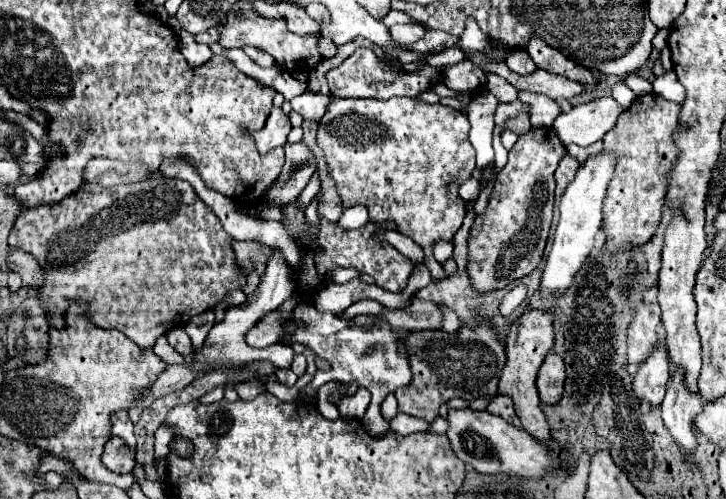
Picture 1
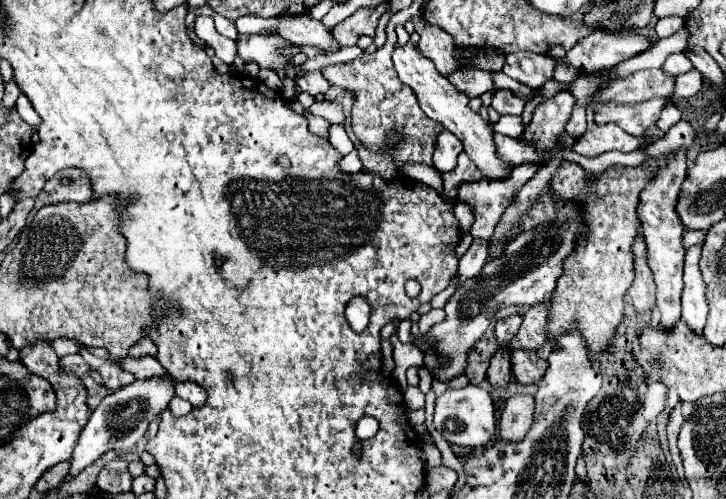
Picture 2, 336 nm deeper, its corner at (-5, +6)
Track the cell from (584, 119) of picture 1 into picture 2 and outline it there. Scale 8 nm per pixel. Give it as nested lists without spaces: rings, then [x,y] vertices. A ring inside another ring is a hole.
[[[671,54],[667,60],[665,60],[665,64],[663,64],[663,70],[667,72],[667,74],[673,74],[673,76],[679,76],[679,74],[685,74],[685,72],[689,72],[693,68],[693,64],[691,64],[691,60],[685,56],[685,54]]]

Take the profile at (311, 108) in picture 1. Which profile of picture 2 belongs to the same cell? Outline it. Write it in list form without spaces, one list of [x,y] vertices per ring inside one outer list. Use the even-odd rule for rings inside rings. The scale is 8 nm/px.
[[[319,70],[307,72],[303,76],[297,76],[295,84],[299,86],[299,90],[309,92],[311,96],[317,96],[317,98],[321,98],[327,92],[327,88],[329,88],[329,82],[325,80],[325,76],[321,76]]]

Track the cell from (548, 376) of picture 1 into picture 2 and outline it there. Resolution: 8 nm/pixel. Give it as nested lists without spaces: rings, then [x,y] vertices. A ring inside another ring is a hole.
[[[513,350],[511,372],[519,384],[537,384],[547,370],[547,362],[541,360],[533,350]]]

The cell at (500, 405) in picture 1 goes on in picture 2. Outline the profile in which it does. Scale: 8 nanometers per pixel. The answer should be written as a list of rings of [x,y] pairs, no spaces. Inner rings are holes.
[[[515,394],[505,402],[499,420],[499,440],[503,442],[519,442],[529,432],[533,424],[535,400],[533,396]]]

